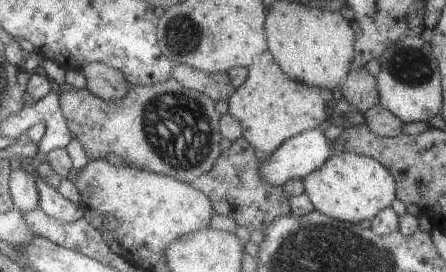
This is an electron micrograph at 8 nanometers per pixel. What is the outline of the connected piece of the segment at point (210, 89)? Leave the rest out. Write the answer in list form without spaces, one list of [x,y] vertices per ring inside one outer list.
[[[174,64],[173,78],[186,88],[200,91],[216,102],[228,100],[237,91],[228,72],[213,74],[187,64]]]

